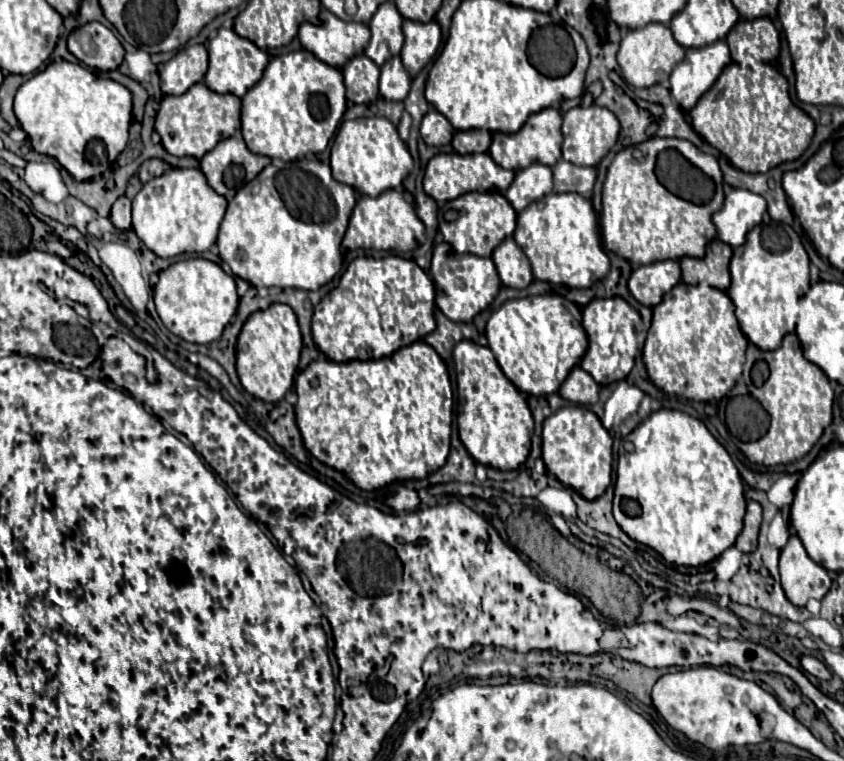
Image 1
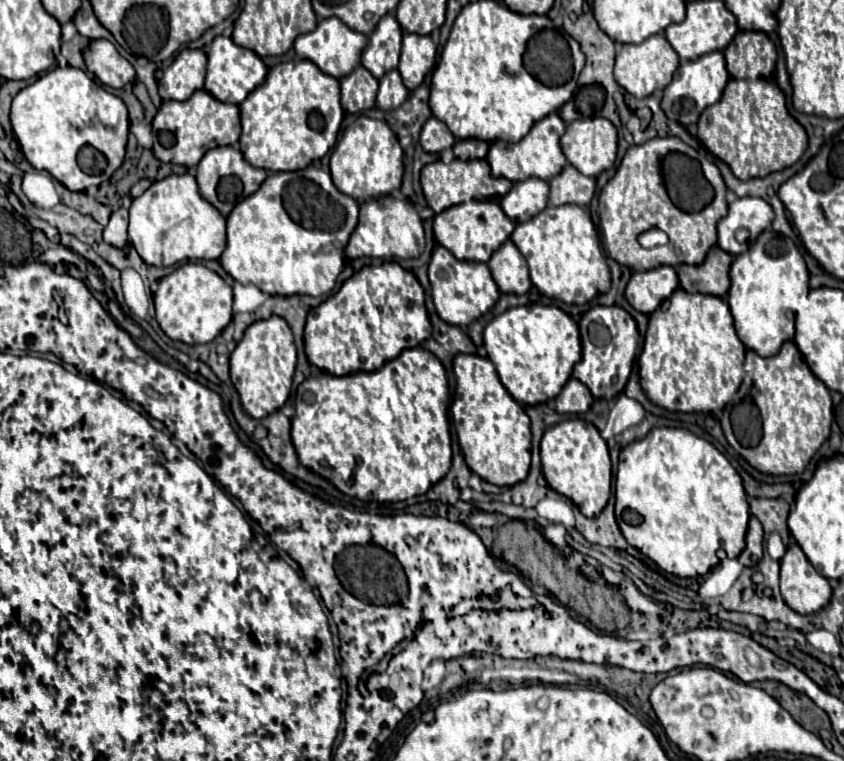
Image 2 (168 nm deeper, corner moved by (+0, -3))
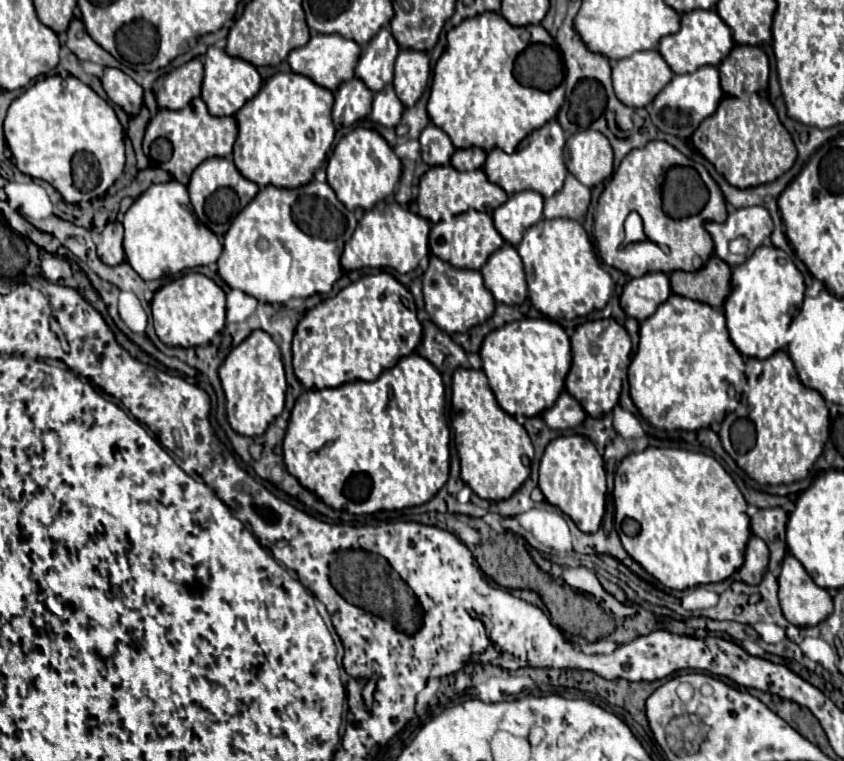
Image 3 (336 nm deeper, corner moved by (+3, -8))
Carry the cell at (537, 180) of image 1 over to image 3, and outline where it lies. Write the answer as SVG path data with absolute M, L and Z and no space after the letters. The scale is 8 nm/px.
M523 190L493 212L493 224L505 242L517 246L523 232L529 226L535 226L543 218L543 196L533 190Z

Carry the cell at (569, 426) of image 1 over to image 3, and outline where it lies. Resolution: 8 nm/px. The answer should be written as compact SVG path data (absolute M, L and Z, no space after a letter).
M579 434L559 436L559 438L551 440L541 458L539 488L545 496L545 500L551 506L559 508L563 514L567 514L581 532L593 534L599 530L601 518L605 514L607 486L605 486L603 458L599 456L599 452L591 440L587 440Z

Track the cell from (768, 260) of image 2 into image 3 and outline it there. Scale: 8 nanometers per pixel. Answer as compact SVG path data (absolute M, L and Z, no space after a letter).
M767 244L767 246L759 246L741 266L733 268L733 278L731 278L731 294L725 300L723 312L727 318L727 330L731 336L731 342L735 344L735 348L743 354L743 356L751 356L751 358L769 358L771 354L775 354L777 350L785 349L789 342L793 340L793 332L791 332L791 320L797 314L805 299L806 285L801 272L797 270L797 266L793 264L793 260L779 248Z

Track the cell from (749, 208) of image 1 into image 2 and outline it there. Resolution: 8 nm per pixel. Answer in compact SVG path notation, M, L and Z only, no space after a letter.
M740 197L728 205L726 217L718 221L718 245L726 253L740 255L748 249L746 243L736 241L736 233L740 229L750 231L750 239L754 241L774 219L772 207L760 197Z

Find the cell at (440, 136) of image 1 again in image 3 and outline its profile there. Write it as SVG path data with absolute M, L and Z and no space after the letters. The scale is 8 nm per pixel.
M429 124L421 132L419 142L423 146L423 162L429 166L447 166L455 152L455 146L451 144L449 136L435 124Z

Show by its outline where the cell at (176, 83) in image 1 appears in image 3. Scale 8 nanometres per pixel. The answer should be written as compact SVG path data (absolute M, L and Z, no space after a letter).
M193 58L163 78L163 96L157 96L157 104L167 110L181 110L201 95L201 82L203 64L199 58Z

